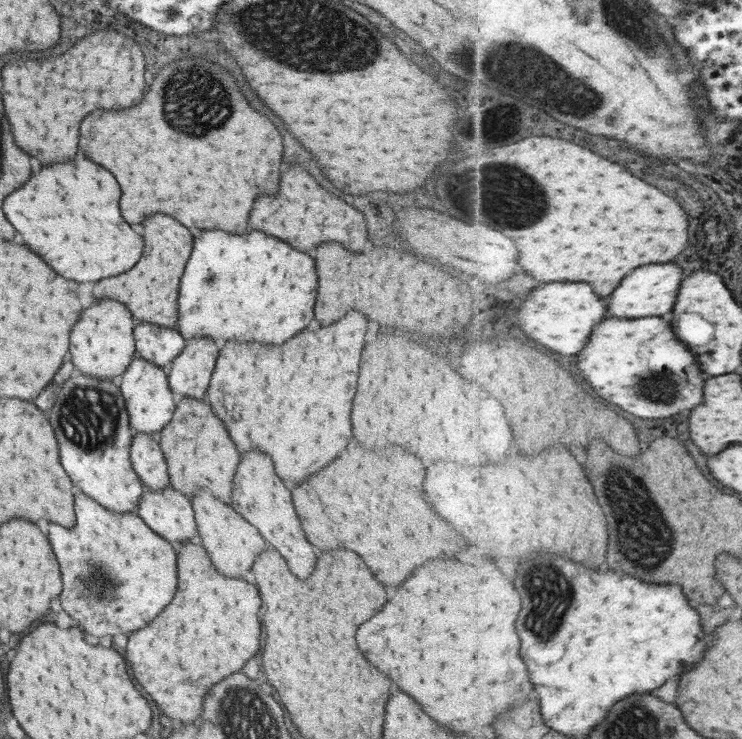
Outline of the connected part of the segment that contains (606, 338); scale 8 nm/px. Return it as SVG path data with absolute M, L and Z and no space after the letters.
M648 316L642 319L611 317L596 328L589 346L575 362L578 368L582 368L586 384L598 390L600 397L611 406L617 405L641 418L668 418L680 414L682 410L692 410L704 400L706 380L702 378L704 372L700 356L690 350L689 344L680 338L671 318L667 316Z

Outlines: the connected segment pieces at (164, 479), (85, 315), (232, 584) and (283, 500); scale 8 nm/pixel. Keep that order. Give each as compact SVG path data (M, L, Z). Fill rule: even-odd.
M138 432L131 444L130 460L143 486L164 490L169 484L169 472L157 435Z
M117 300L94 302L88 310L82 312L70 334L70 356L74 360L76 370L82 374L90 374L96 378L119 380L121 374L130 366L137 353L133 330L136 325L132 313L125 304Z
M184 544L178 551L178 590L170 606L140 632L130 634L126 646L126 662L132 668L132 676L144 688L144 692L162 708L162 712L178 722L194 722L202 714L202 698L212 688L212 684L224 680L226 676L244 668L244 664L258 652L260 644L260 596L254 586L242 580L224 578L216 574L208 552L196 544Z
M248 452L242 456L238 472L234 476L234 492L232 492L232 506L234 510L250 524L258 528L258 532L278 550L286 560L288 568L298 578L308 578L316 564L316 554L312 544L306 540L302 524L296 516L290 490L282 484L282 480L274 472L274 464L268 454L262 452ZM272 486L272 488L266 488Z

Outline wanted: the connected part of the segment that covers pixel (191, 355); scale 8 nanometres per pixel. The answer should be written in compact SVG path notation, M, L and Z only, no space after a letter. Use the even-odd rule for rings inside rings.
M197 336L186 340L184 350L166 370L170 390L177 399L187 396L206 400L216 358L223 344L210 340L211 336Z

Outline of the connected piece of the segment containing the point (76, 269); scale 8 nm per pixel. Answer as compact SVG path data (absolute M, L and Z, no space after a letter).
M76 156L72 162L44 166L22 188L4 200L8 222L24 236L46 264L60 276L76 282L98 282L134 268L144 250L144 240L120 216L120 188L116 178Z

